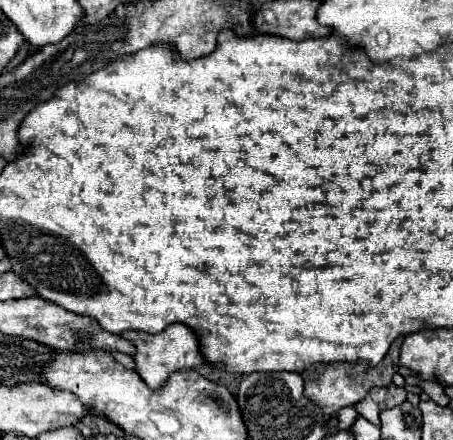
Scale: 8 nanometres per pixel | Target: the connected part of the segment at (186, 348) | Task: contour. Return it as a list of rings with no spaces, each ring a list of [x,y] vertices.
[[[170,324],[170,328],[166,328],[160,334],[148,334],[148,332],[124,332],[122,336],[126,336],[128,340],[132,340],[136,344],[136,370],[140,372],[142,380],[146,380],[146,384],[150,388],[162,388],[166,384],[166,380],[170,378],[170,372],[180,372],[180,370],[192,370],[198,366],[208,364],[202,348],[200,348],[200,340],[198,336],[186,326],[186,324]]]

